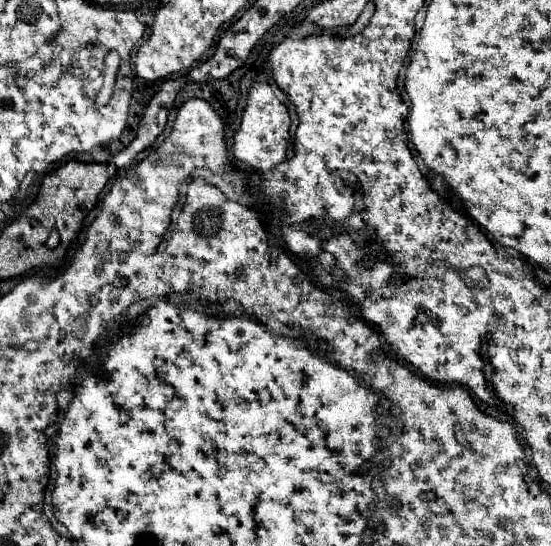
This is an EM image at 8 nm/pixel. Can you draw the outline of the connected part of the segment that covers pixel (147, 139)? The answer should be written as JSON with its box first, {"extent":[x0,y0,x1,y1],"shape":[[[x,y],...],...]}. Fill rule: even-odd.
{"extent":[113,79,179,167],"shape":[[[169,79],[161,85],[161,89],[149,101],[149,105],[143,113],[137,137],[123,151],[119,151],[113,157],[113,163],[117,167],[131,165],[141,151],[145,151],[149,145],[153,145],[153,141],[159,137],[159,133],[163,131],[163,127],[167,123],[167,115],[169,115],[169,109],[173,107],[173,103],[175,103],[177,91],[179,91],[179,79]]]}

